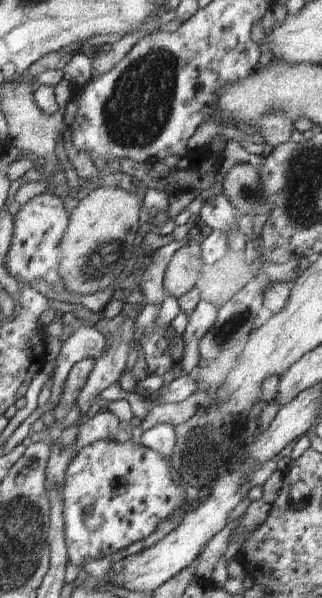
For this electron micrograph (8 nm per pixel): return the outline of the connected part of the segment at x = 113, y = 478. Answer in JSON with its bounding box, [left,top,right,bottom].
[62,440,187,568]

